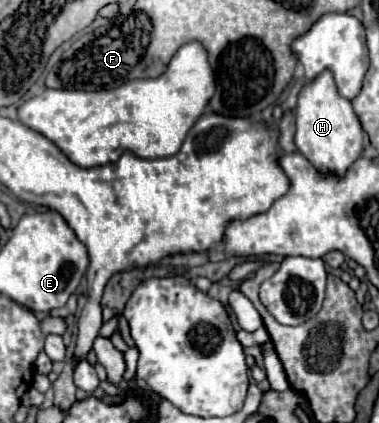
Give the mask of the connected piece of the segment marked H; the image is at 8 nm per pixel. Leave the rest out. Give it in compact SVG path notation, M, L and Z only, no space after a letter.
M323 70L319 76L309 80L301 88L295 108L295 120L297 120L295 146L321 172L325 174L335 172L337 176L343 176L343 172L359 158L363 150L363 128L351 102L337 92L331 70Z

